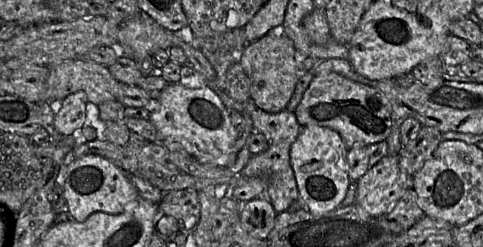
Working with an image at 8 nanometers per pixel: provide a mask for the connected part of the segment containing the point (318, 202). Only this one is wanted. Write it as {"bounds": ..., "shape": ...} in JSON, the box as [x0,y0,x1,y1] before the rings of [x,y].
{"bounds":[290,126,352,213],"shape":[[[302,126],[292,143],[290,163],[294,171],[299,201],[312,213],[326,213],[341,207],[348,186],[352,181],[348,175],[348,148],[340,134],[328,127]]]}

